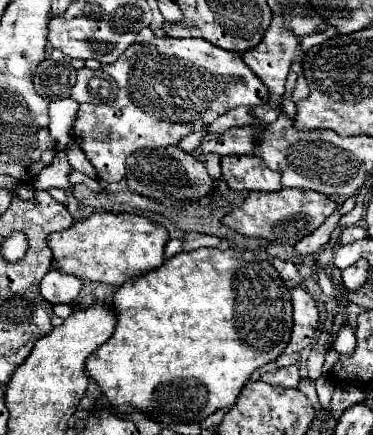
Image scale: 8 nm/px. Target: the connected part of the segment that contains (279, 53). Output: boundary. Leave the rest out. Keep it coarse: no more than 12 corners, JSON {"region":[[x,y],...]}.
{"region":[[273,17],[263,41],[243,61],[263,81],[269,101],[253,109],[261,125],[281,115],[299,39]]}

